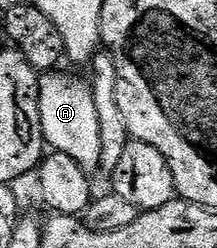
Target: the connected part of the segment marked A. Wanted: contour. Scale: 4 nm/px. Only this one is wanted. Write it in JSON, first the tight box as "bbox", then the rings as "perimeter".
{"bbox":[39,72,101,173],"perimeter":[[[60,72],[39,76],[39,121],[45,144],[55,152],[69,155],[85,172],[92,173],[99,168],[101,161],[101,123],[95,110],[91,84]]]}

